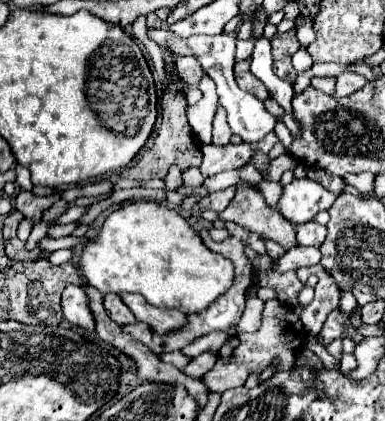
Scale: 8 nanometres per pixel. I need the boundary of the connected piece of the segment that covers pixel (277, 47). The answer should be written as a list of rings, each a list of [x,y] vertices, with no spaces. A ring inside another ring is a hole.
[[[292,29],[290,33],[284,35],[276,35],[270,39],[272,43],[273,71],[275,75],[289,83],[294,83],[296,79],[296,69],[292,67],[292,53],[296,53],[300,49],[300,43],[296,39],[296,31]]]

